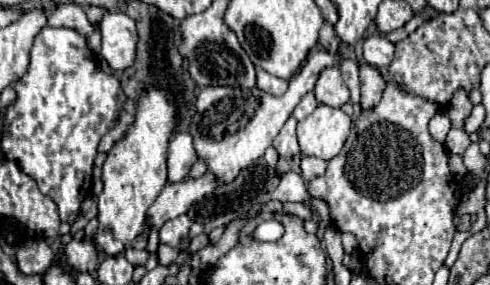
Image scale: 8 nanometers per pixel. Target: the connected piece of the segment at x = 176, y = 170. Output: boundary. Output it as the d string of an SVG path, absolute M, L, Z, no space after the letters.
M175 133L175 137L169 143L169 157L167 157L167 169L169 169L169 181L183 181L183 177L189 173L191 165L197 161L197 153L193 149L193 137L189 133Z

